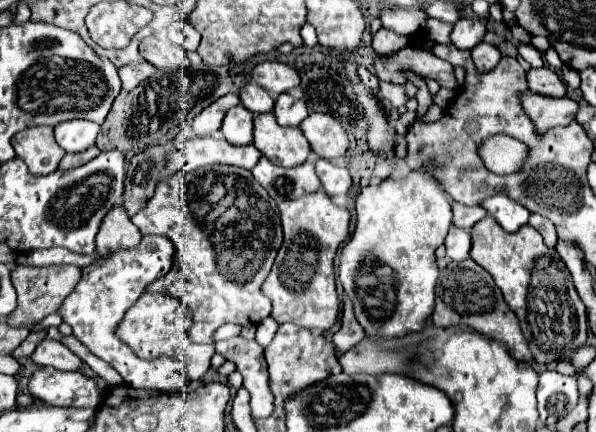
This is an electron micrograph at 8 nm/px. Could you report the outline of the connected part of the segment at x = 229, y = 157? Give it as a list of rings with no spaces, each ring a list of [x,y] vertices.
[[[176,137],[174,151],[168,155],[168,163],[160,179],[164,175],[166,177],[174,175],[176,171],[192,171],[204,165],[214,165],[214,163],[252,169],[260,157],[262,153],[252,143],[234,147],[224,139],[218,141],[212,137],[194,137],[194,139]]]

